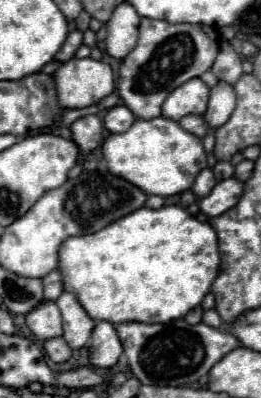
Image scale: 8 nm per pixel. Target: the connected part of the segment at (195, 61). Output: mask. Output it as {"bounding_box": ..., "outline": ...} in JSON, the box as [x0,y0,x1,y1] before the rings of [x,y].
{"bounding_box":[117,19,219,119],"outline":[[[141,19],[139,25],[139,41],[137,47],[121,61],[119,67],[119,79],[117,79],[117,91],[119,97],[123,99],[123,103],[133,111],[135,117],[139,119],[151,119],[161,115],[161,105],[167,99],[167,95],[183,85],[185,81],[203,75],[215,61],[219,53],[219,33],[215,29],[215,37],[209,35],[209,31],[205,31],[203,25],[191,25],[191,23],[169,23],[169,21],[157,21],[157,19]]]}

